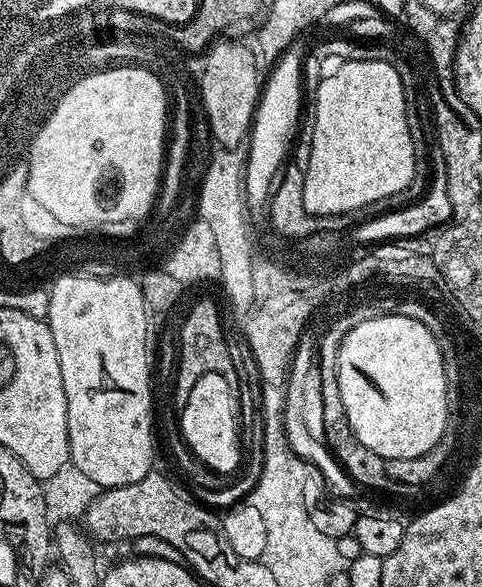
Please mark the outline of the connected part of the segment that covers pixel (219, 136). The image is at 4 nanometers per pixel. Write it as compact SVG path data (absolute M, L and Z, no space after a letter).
M224 37L206 52L203 76L197 79L205 123L211 126L211 135L223 149L235 149L248 138L253 126L255 109L259 106L261 77L254 68L253 56L246 42Z

